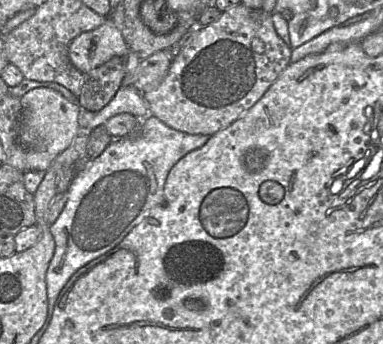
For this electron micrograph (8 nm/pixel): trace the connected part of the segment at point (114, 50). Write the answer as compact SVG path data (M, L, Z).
M108 17L101 26L81 33L68 46L71 63L83 74L114 57L125 58L129 51L121 32Z

